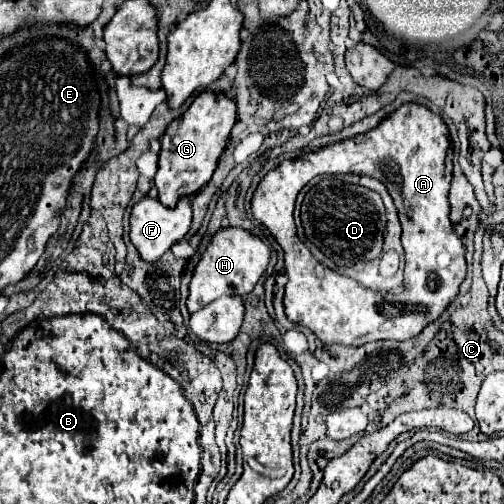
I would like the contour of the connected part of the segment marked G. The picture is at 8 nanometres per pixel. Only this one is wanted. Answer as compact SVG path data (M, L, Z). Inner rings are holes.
M205 90L191 102L191 106L181 118L173 120L167 126L165 134L161 136L163 146L159 152L159 170L153 178L153 184L159 190L159 200L163 206L173 208L177 198L199 192L201 186L205 186L211 180L217 168L217 160L229 142L229 134L235 122L237 122L235 102L227 98L223 92Z

